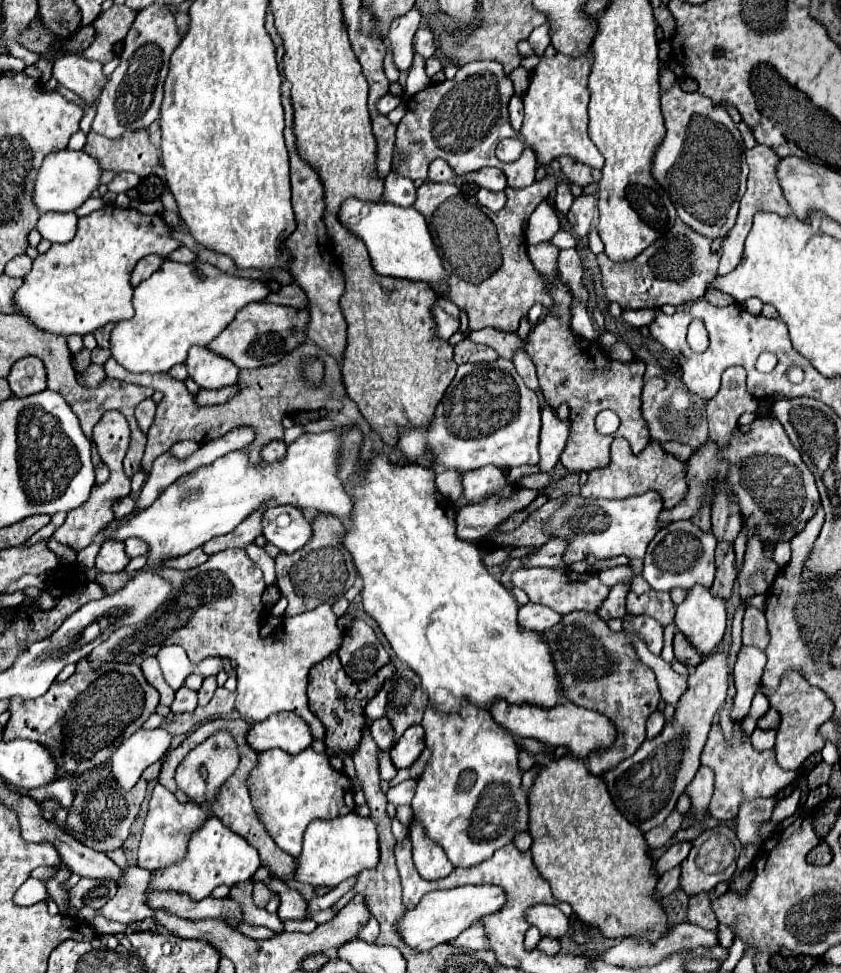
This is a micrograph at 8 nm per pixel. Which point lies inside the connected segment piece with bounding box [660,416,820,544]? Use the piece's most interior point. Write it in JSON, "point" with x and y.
{"point":[780,501]}

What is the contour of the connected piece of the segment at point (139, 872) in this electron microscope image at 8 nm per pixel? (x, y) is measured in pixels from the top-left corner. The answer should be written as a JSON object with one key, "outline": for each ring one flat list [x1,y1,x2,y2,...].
{"outline":[[130,866,124,872,124,884,118,888,116,896,99,910,93,910,88,906,81,908,78,913,80,920,90,924,95,916,102,915,128,926,146,920,148,916,152,916,152,910,144,904,144,888,148,886,152,876,154,874,148,870]]}

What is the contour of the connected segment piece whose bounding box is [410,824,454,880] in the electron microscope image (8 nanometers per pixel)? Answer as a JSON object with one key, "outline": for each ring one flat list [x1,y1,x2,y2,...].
{"outline":[[420,824,410,826,410,842,412,842,414,866,422,878,440,880,454,870,454,864,446,858,442,848,424,836]]}

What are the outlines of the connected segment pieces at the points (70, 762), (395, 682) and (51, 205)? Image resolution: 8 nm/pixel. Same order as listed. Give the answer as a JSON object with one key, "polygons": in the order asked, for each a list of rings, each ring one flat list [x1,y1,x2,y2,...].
{"polygons":[[[86,656,76,662,76,672,66,682,52,684,40,698,26,702,10,698,10,720,4,726,2,740,28,738,48,746,58,762,60,778,66,778,62,774,80,774,110,760,118,746,148,720,160,702,158,690,146,682,140,666,120,662,110,666,94,668]],[[394,662,396,664,396,672,394,672,394,678,390,680,390,688,388,688,388,704,386,704,386,718,390,720,392,724,392,730,394,730,394,740,392,744,396,744,396,740,404,734,404,730,408,726,414,726,414,724,420,724,422,722,422,716,428,708,428,696,424,694,422,686,420,686,420,678,402,662]],[[60,150,50,156,46,156,36,184,34,184,34,204,38,206,40,212,74,212,80,208,94,190,100,186,100,176,102,176,102,166,98,158,86,154,86,152,72,152,72,150]]]}

